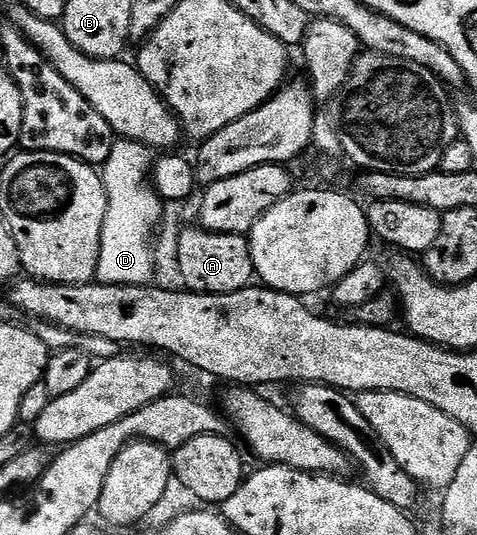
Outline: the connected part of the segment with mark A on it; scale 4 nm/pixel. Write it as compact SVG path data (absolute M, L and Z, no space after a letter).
M185 229L177 237L177 269L186 290L195 293L234 293L250 288L254 280L249 242L239 233L210 233L208 229Z

